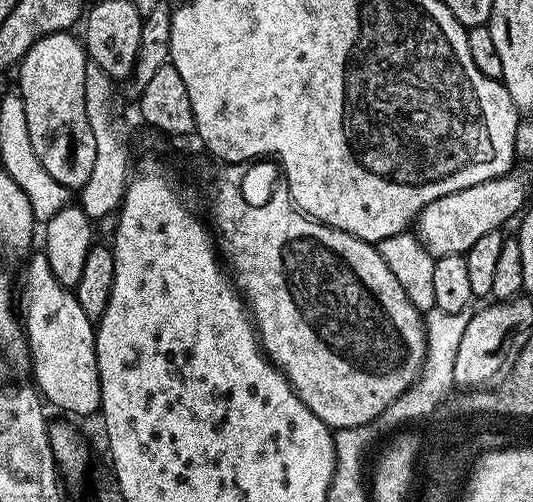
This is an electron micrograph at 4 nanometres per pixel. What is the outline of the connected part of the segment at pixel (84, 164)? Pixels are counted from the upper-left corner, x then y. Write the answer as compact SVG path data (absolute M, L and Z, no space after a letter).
M66 32L47 35L40 39L26 53L19 63L16 89L23 100L23 112L27 116L27 136L31 136L31 148L35 148L35 156L39 164L55 179L58 187L65 186L73 192L80 192L90 179L91 168L95 161L95 135L91 132L84 100L84 73L88 61L85 48L76 33Z

